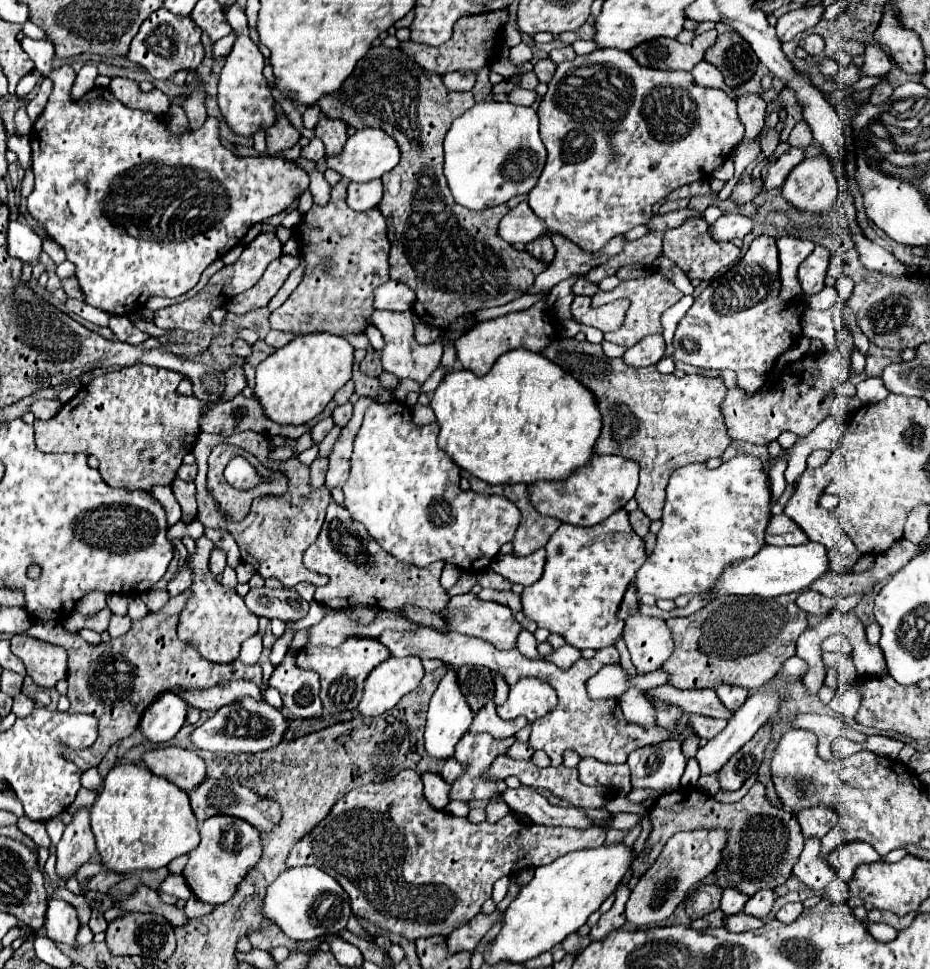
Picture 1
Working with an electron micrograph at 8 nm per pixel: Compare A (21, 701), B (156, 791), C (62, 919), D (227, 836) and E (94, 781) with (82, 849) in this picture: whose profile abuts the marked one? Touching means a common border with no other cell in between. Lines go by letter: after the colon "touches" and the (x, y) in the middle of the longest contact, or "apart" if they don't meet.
A: apart
B: touches (92, 833)
C: apart
D: apart
E: apart

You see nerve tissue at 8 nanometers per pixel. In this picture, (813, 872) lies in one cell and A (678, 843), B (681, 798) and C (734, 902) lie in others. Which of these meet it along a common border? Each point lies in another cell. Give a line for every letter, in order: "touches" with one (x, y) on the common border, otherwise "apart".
A: apart
B: touches (798, 857)
C: apart

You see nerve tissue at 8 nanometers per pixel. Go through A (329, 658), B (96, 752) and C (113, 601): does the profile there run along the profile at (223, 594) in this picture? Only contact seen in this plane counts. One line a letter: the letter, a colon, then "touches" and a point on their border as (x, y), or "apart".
A: apart
B: touches (193, 644)
C: apart

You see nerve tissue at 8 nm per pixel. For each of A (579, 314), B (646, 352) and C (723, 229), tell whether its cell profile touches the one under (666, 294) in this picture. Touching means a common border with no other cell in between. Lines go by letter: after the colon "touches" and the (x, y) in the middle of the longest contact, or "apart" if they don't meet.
A: touches (609, 302)
B: touches (643, 338)
C: apart

